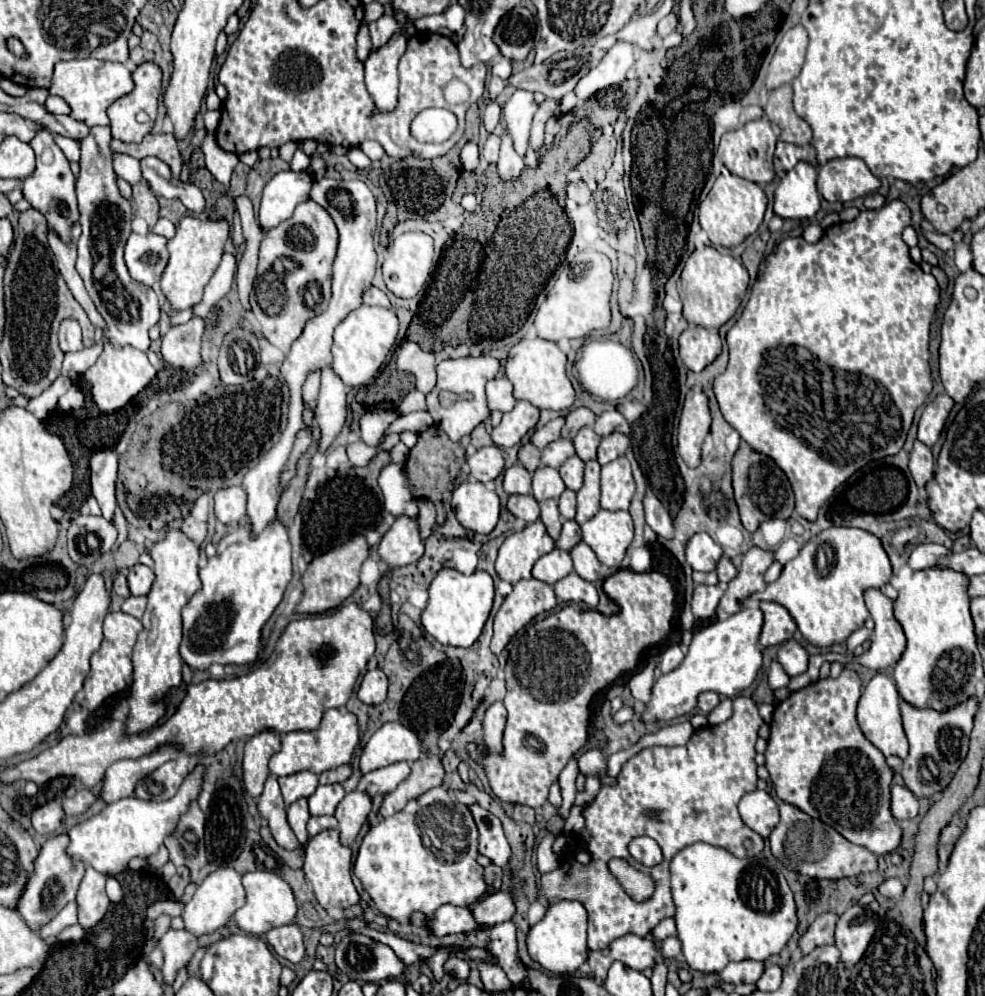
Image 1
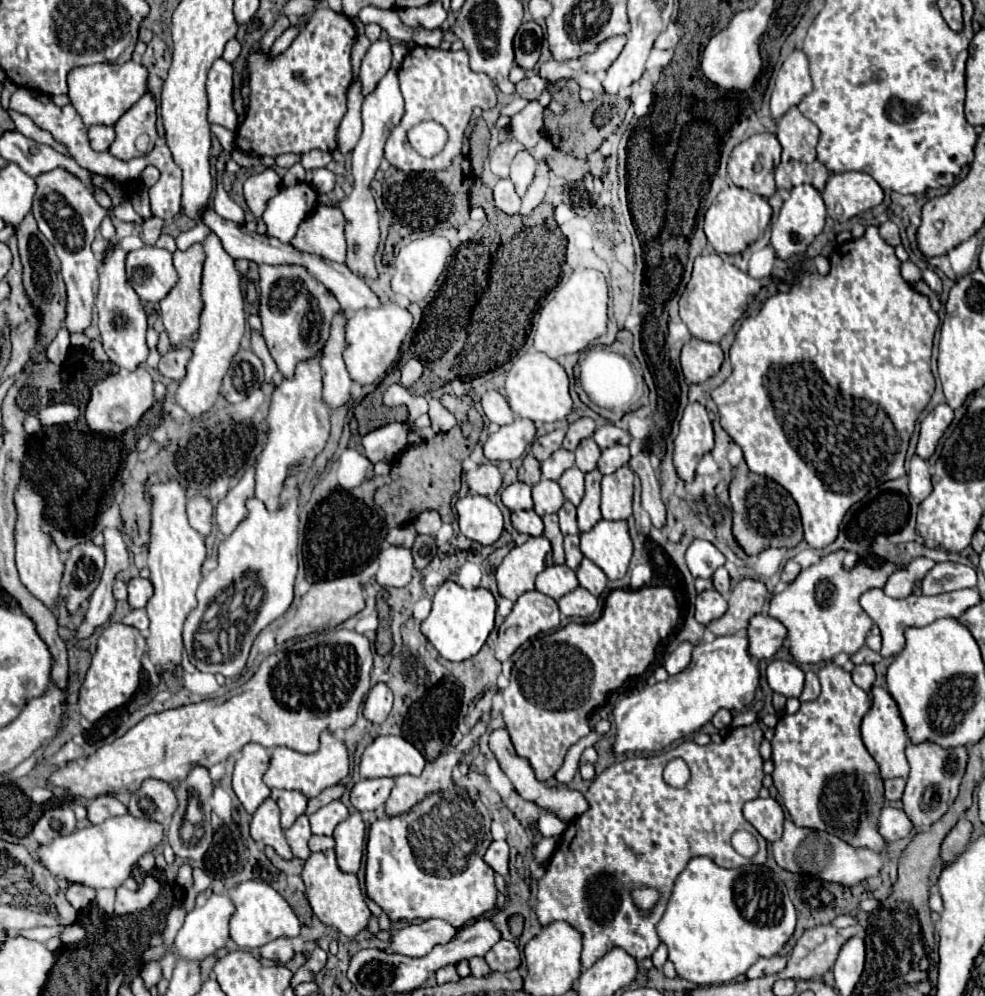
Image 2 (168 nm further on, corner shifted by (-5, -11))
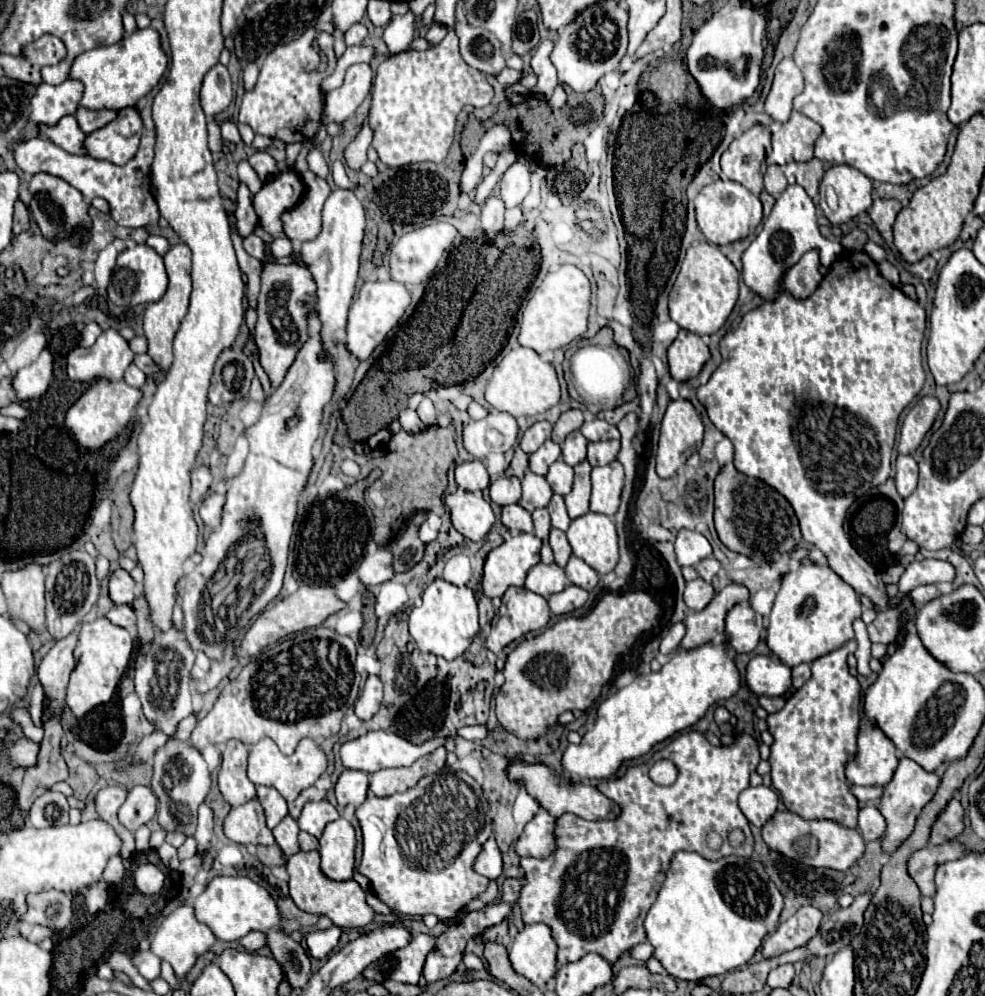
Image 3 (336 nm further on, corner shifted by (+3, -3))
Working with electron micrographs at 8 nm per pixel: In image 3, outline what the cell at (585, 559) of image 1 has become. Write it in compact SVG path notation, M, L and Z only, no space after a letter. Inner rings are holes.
M571 555L569 563L565 565L565 575L567 575L569 583L583 587L585 591L593 591L595 585L599 583L599 573L593 571L583 559L579 559L575 555Z

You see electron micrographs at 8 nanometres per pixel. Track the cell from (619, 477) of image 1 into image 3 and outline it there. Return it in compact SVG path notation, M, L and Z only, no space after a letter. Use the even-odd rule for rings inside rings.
M613 461L603 467L595 467L591 471L591 503L589 509L593 513L603 513L613 517L619 509L619 497L623 489L623 465Z

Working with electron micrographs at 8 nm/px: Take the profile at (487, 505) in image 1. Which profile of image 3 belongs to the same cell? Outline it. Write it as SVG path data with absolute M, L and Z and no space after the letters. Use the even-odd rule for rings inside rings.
M457 489L455 493L445 497L445 505L451 511L453 527L471 541L483 541L483 537L495 523L493 509L481 493Z

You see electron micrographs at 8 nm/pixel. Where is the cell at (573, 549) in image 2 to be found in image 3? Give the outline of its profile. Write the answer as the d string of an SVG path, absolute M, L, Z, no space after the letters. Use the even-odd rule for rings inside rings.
M551 529L549 545L551 545L551 549L553 549L555 563L557 563L559 567L565 567L565 563L567 563L569 557L571 557L571 547L569 547L569 541L567 541L565 533L559 531L559 529Z

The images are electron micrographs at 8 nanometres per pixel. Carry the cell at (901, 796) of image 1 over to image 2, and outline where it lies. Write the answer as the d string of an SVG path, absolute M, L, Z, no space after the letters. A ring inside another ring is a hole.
M885 807L879 817L879 831L881 835L891 843L901 837L907 837L911 833L911 819L907 819L907 813L897 807Z

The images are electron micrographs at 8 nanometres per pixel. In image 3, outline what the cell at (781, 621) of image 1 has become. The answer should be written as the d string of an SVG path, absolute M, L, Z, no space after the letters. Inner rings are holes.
M747 601L737 603L725 617L725 637L737 653L749 653L757 647L765 623Z

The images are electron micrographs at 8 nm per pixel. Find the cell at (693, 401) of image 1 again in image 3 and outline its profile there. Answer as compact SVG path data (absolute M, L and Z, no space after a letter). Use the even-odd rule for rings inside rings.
M687 399L671 401L659 435L657 475L661 479L673 477L687 461L687 451L699 447L703 441L703 423L695 407Z

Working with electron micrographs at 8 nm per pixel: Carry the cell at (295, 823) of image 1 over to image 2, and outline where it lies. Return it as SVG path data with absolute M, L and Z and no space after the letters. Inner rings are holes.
M301 815L287 831L285 831L285 837L287 837L287 843L291 845L291 851L295 857L299 859L307 859L311 855L309 847L307 847L307 841L311 837L311 829L309 829L309 817L307 815Z

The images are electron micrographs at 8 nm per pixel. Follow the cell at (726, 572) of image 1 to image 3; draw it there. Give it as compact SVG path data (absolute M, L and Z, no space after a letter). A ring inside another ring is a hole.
M707 557L707 559L701 559L695 569L697 569L701 579L711 581L717 575L717 571L719 571L719 561L715 557Z

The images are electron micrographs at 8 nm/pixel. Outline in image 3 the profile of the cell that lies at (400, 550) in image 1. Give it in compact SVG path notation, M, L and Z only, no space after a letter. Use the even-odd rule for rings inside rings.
M372 541L365 548L365 555L359 563L357 575L365 587L373 587L389 581L395 573L391 569L391 553L387 549L377 547Z

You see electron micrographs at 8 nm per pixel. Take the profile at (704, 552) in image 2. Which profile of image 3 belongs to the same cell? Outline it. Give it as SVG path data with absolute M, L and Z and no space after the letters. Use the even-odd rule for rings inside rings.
M681 529L677 533L675 553L679 565L697 565L701 559L713 555L709 541L699 531L691 529Z

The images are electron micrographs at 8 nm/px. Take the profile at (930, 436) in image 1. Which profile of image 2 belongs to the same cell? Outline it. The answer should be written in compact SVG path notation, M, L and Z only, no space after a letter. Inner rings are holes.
M937 405L923 421L921 421L921 435L917 443L917 455L921 459L929 459L935 453L935 447L941 435L953 421L953 409L947 405Z

